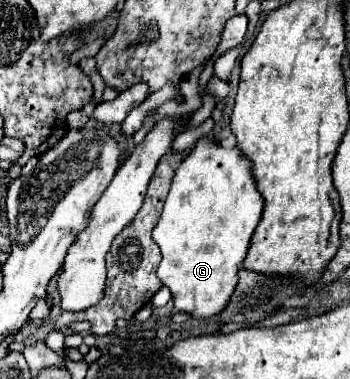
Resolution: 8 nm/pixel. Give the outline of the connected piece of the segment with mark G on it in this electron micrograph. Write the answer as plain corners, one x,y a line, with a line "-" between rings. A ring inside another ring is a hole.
202,136
196,140
190,154
182,160
180,168
172,178
168,198
164,202
164,212
156,224
152,238
162,252
162,262
158,266
158,278
170,288
174,308
180,312
190,312
194,318
210,318
222,312
228,304
232,290
238,282
238,270
246,258
250,238
260,222
264,208
264,198
256,188
252,176
252,164
246,160
238,146
222,148
218,140

